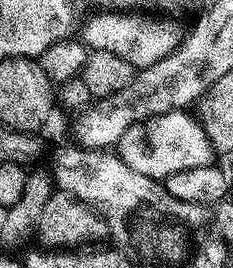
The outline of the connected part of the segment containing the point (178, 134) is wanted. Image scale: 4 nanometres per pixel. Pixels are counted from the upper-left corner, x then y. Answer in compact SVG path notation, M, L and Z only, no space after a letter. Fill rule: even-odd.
M186 110L165 112L147 120L136 122L124 130L116 145L116 155L136 174L165 182L179 170L196 170L196 166L213 165L216 159L214 143L202 129L201 119L190 117Z

